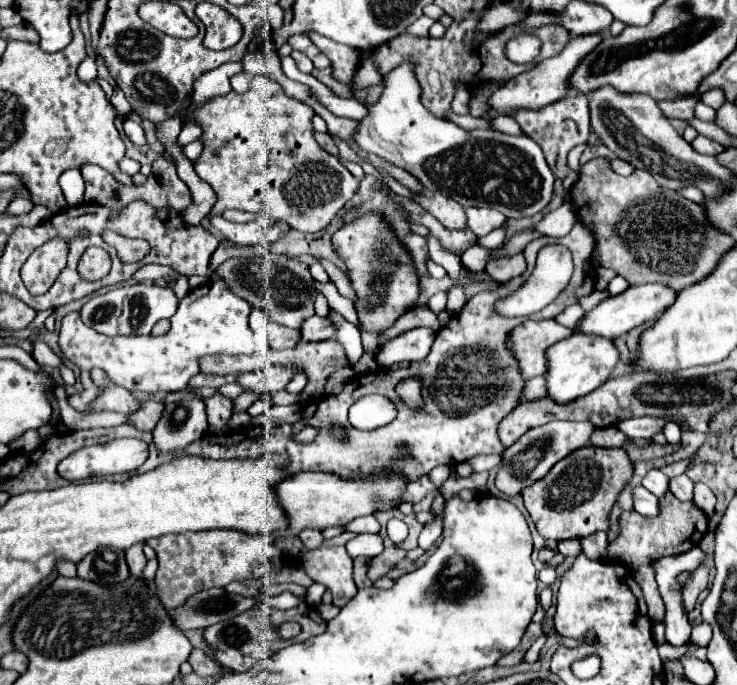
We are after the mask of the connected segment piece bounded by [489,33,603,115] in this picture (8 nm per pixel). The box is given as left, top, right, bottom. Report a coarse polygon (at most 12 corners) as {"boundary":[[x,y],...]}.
{"boundary":[[603,33],[573,37],[559,55],[495,91],[499,115],[563,99]]}

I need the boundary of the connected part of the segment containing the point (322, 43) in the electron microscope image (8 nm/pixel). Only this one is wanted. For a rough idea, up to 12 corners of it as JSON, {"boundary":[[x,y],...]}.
{"boundary":[[309,33],[331,59],[335,79],[349,85],[359,63],[357,49]]}

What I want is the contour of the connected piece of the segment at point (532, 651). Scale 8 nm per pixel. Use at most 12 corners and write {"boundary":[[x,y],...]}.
{"boundary":[[547,637],[537,638],[523,657],[523,661],[534,663]]}

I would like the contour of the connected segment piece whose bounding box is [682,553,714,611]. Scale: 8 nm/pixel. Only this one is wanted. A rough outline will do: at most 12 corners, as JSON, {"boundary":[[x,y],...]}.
{"boundary":[[707,553],[705,567],[696,569],[682,595],[695,607],[699,593],[708,587],[713,555]]}

